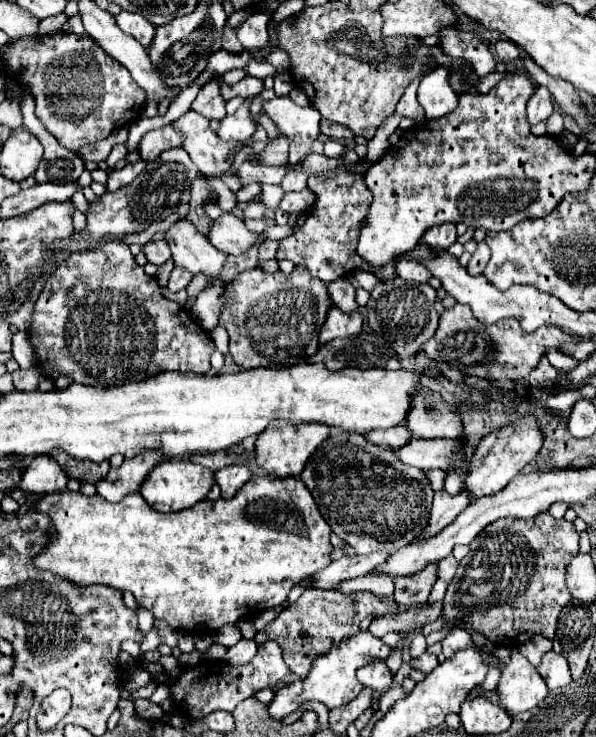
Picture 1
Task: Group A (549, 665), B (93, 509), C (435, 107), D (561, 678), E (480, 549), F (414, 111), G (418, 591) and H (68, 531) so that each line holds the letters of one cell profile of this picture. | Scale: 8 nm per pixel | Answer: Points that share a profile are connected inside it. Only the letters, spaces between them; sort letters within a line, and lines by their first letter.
A D
B H
C
E
F
G

